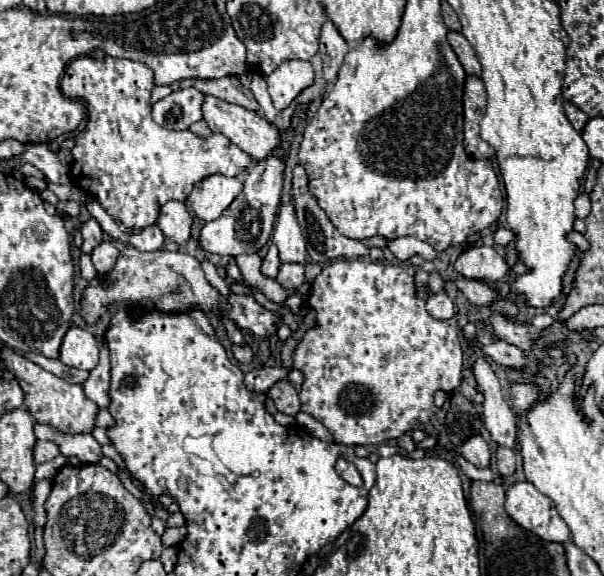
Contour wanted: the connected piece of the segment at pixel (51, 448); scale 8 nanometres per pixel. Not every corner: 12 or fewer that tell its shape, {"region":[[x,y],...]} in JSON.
{"region":[[55,442],[35,444],[35,464],[57,458],[59,446]]}

